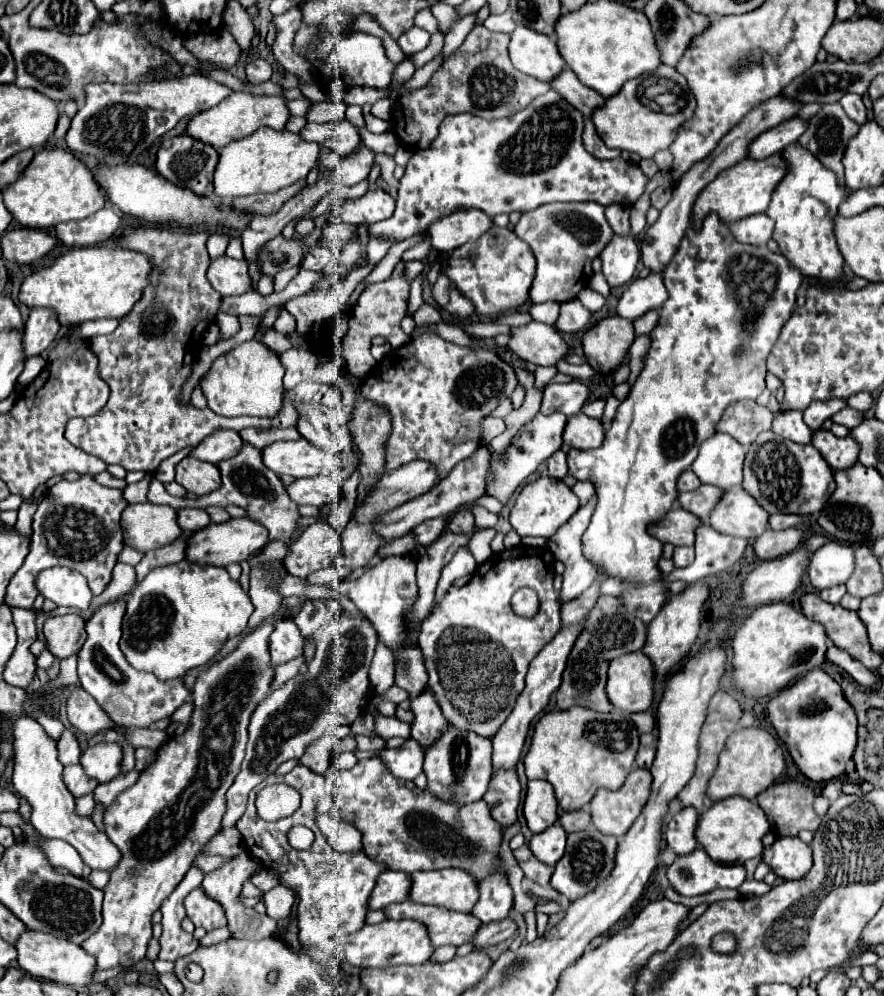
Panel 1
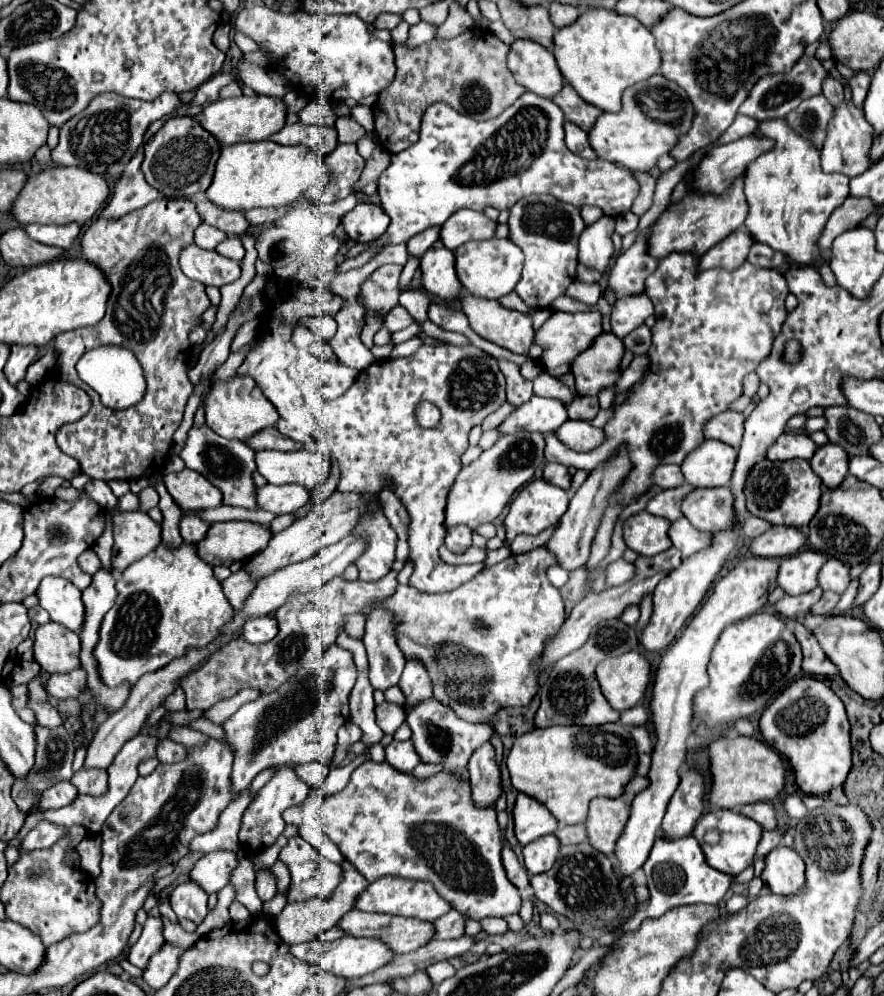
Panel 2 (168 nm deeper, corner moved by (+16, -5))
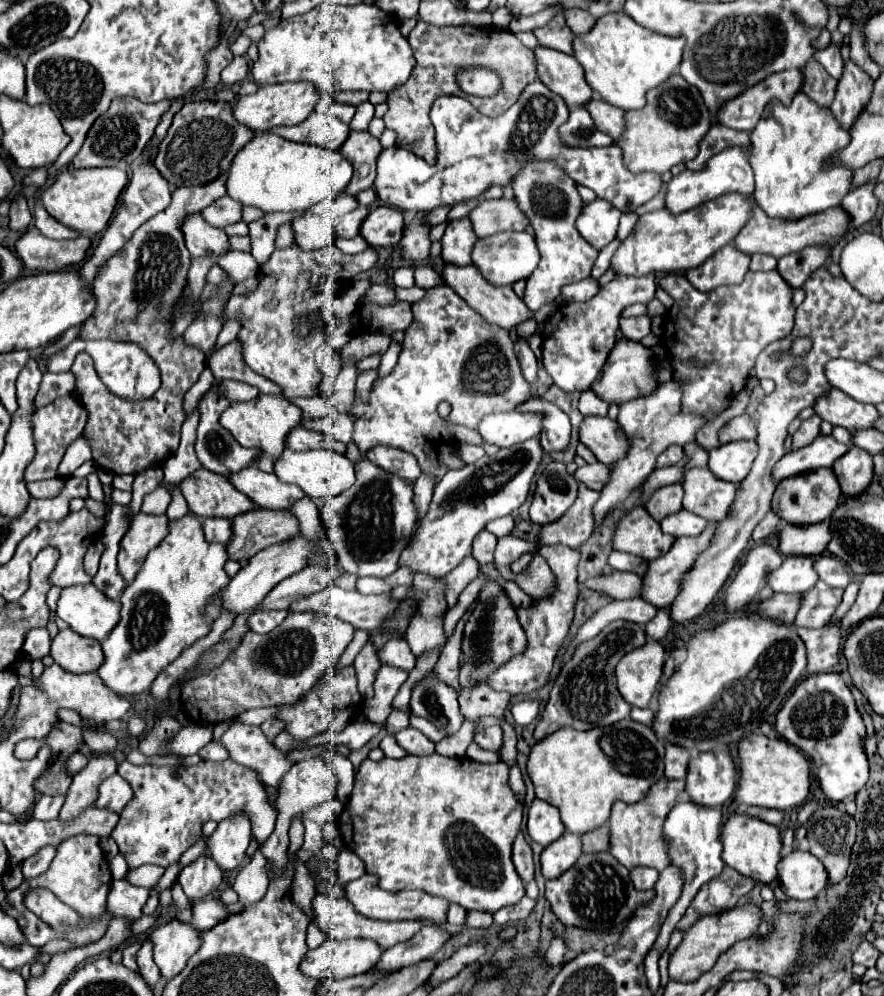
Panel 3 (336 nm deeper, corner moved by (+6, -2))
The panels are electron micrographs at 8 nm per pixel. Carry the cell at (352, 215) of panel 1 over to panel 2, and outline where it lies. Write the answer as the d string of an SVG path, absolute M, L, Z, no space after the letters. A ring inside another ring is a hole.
M358 203L350 213L342 217L342 227L352 241L368 243L384 233L390 219L382 207L372 203Z

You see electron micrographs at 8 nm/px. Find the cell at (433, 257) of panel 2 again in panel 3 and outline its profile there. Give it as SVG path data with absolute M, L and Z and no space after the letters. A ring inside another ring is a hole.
M470 218L450 220L442 236L442 260L450 264L470 264L470 254L476 244L474 230L470 228Z

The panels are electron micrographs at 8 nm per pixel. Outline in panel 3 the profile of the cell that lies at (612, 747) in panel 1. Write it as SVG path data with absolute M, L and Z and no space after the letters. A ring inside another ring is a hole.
M630 718L586 732L560 728L532 746L528 776L534 782L536 798L560 808L568 832L586 834L610 818L616 800L634 804L658 778L664 778L664 742L654 736L650 726Z

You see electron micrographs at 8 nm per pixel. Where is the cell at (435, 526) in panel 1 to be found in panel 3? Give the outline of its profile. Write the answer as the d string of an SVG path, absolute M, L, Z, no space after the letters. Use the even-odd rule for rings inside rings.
M370 448L370 452L366 452L366 456L378 464L384 466L388 472L394 472L398 476L402 476L404 480L414 482L420 476L420 468L418 468L418 460L414 460L414 456L410 456L410 452L402 452L400 448Z

